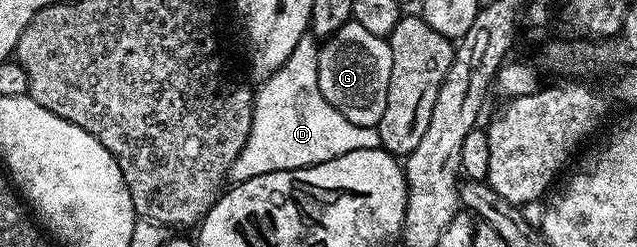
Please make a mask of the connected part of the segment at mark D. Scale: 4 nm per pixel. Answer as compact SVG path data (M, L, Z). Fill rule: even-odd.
M306 36L295 44L295 52L287 56L287 60L264 79L261 87L256 87L253 100L253 119L251 132L239 156L235 156L235 164L231 164L228 181L236 184L246 182L255 176L263 176L267 172L280 170L298 170L304 166L314 166L320 162L331 160L335 156L343 156L356 150L376 150L381 145L376 126L356 126L343 116L327 100L323 100L323 92L319 92L319 49L318 39Z

